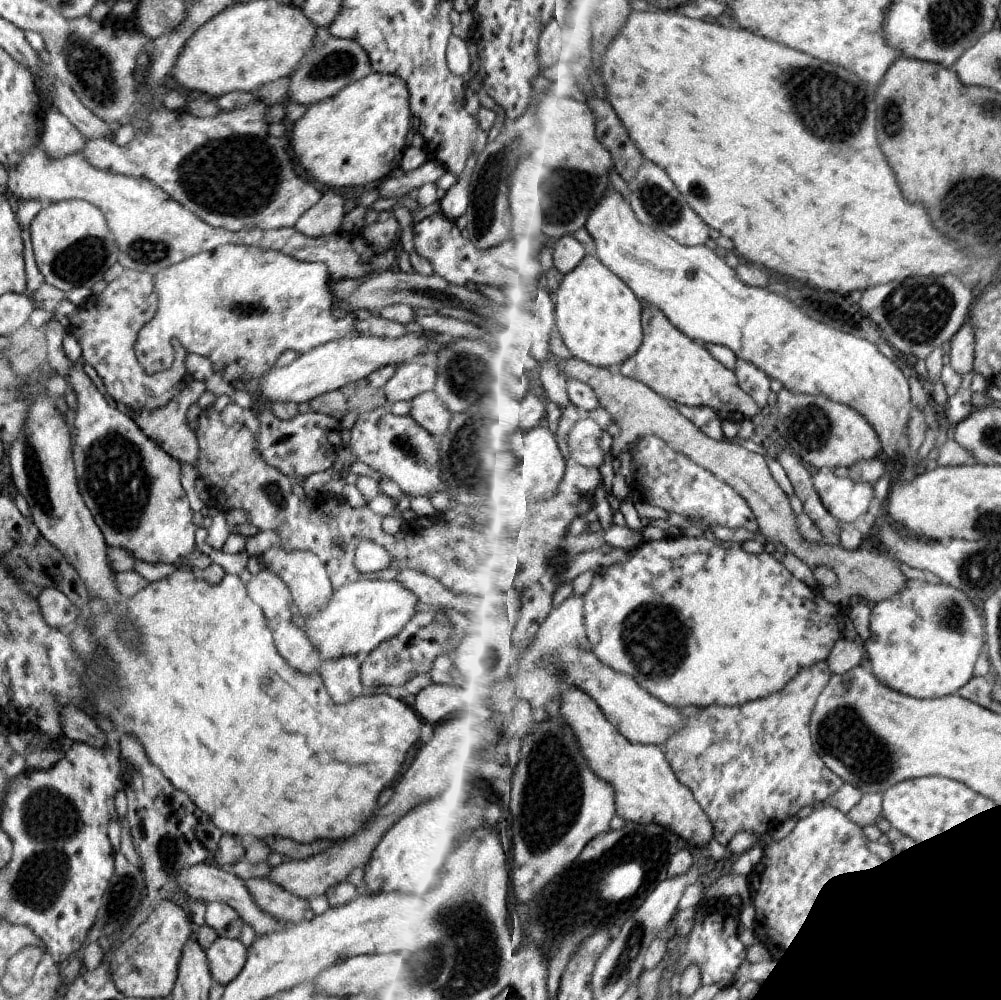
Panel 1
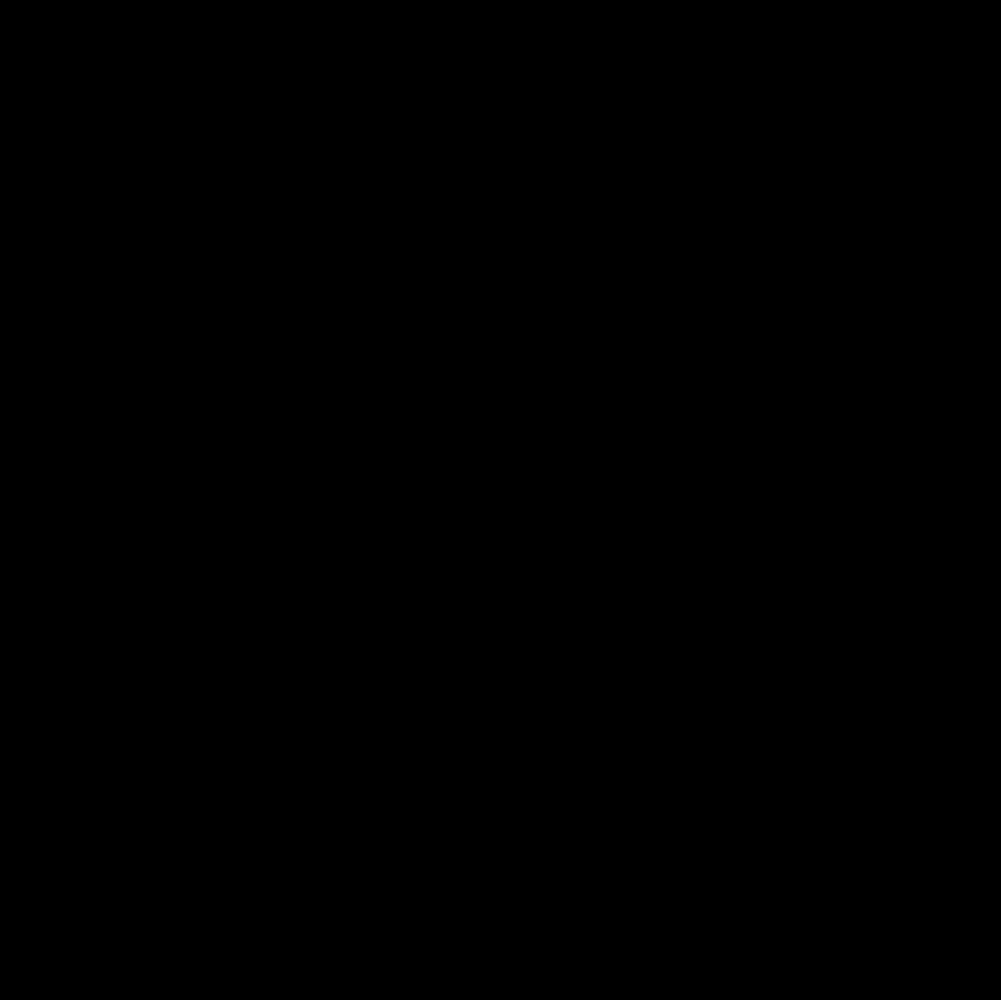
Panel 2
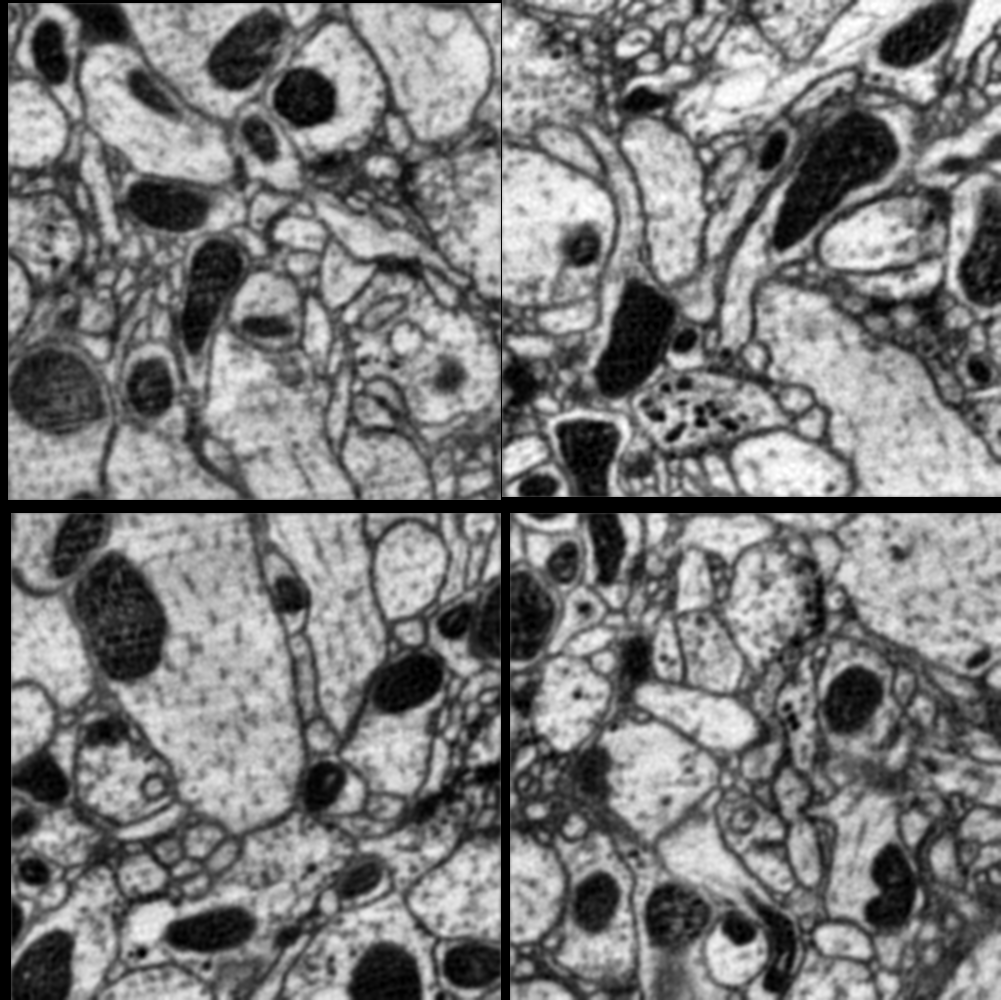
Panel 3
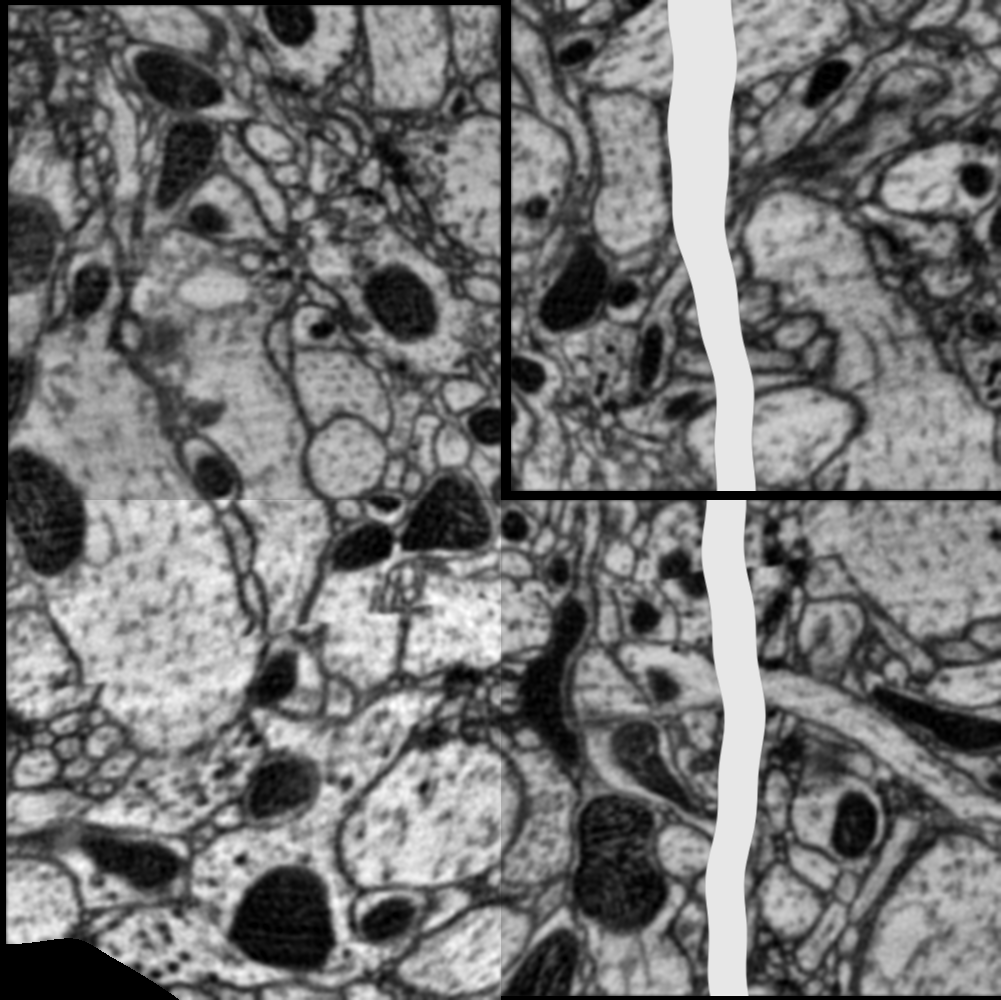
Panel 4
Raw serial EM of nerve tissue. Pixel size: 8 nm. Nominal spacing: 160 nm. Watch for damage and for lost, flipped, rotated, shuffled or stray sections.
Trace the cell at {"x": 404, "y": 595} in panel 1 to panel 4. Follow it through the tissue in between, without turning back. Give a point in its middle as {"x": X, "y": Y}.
{"x": 787, "y": 436}

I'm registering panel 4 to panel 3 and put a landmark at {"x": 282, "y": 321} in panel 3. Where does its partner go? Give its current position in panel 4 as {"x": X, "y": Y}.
{"x": 245, "y": 223}

